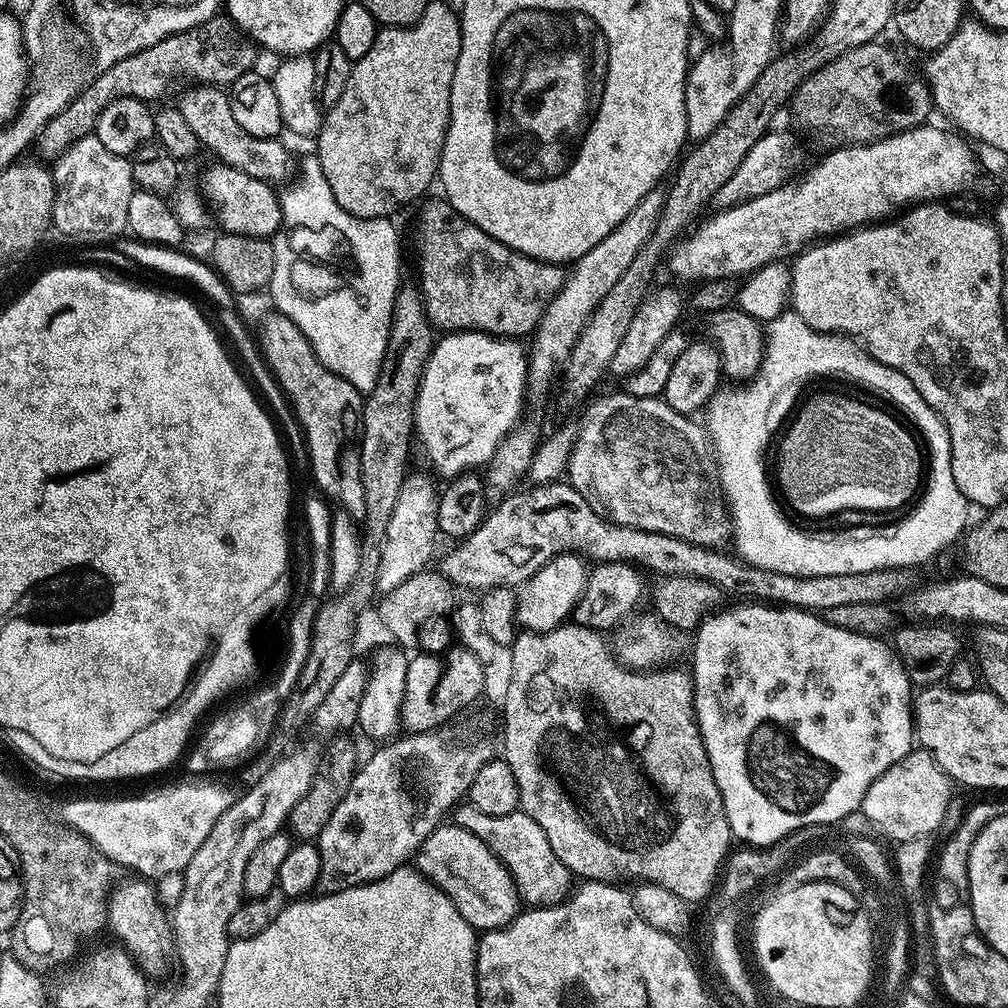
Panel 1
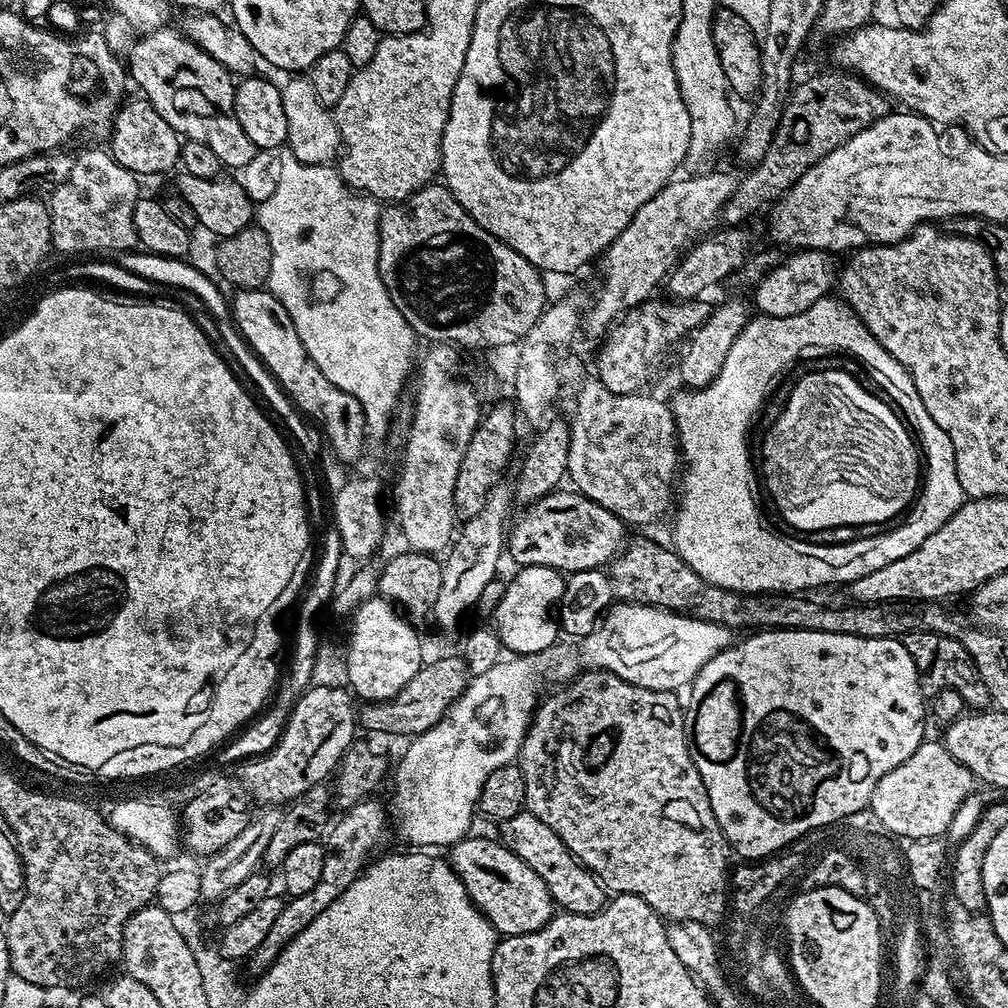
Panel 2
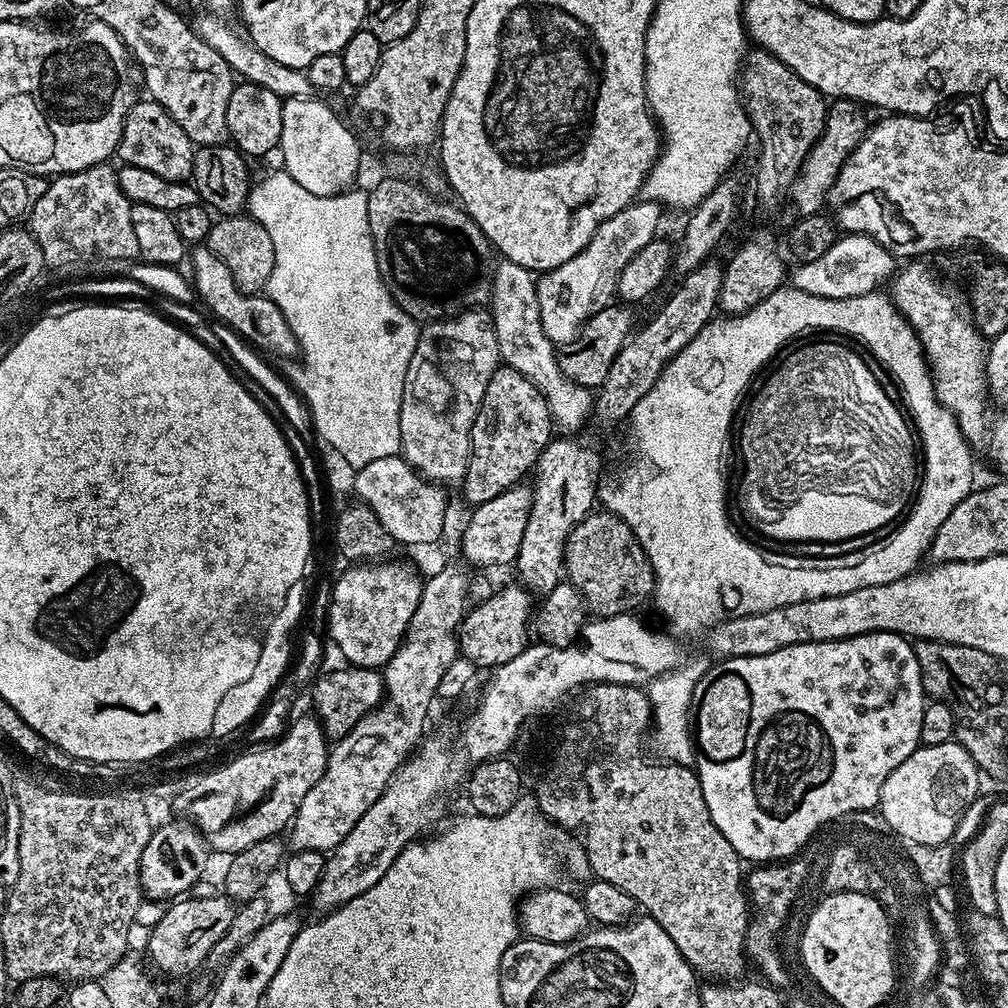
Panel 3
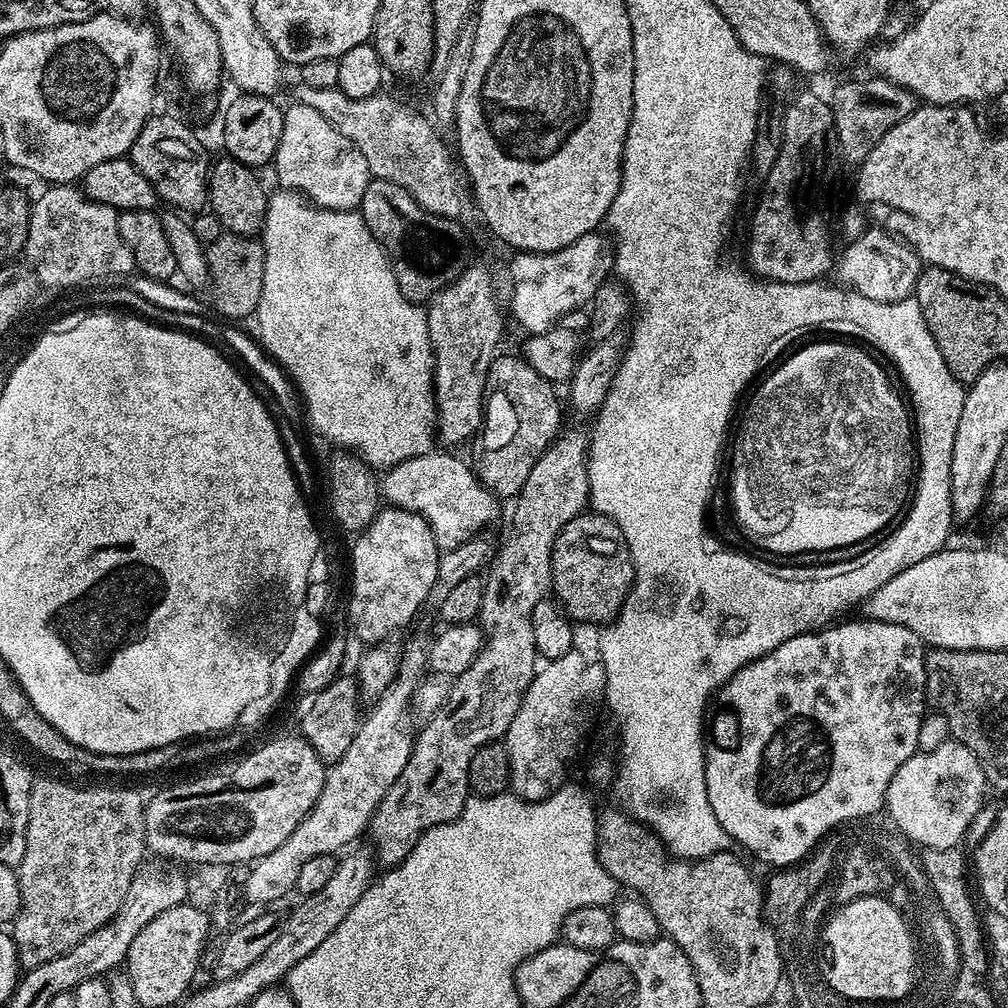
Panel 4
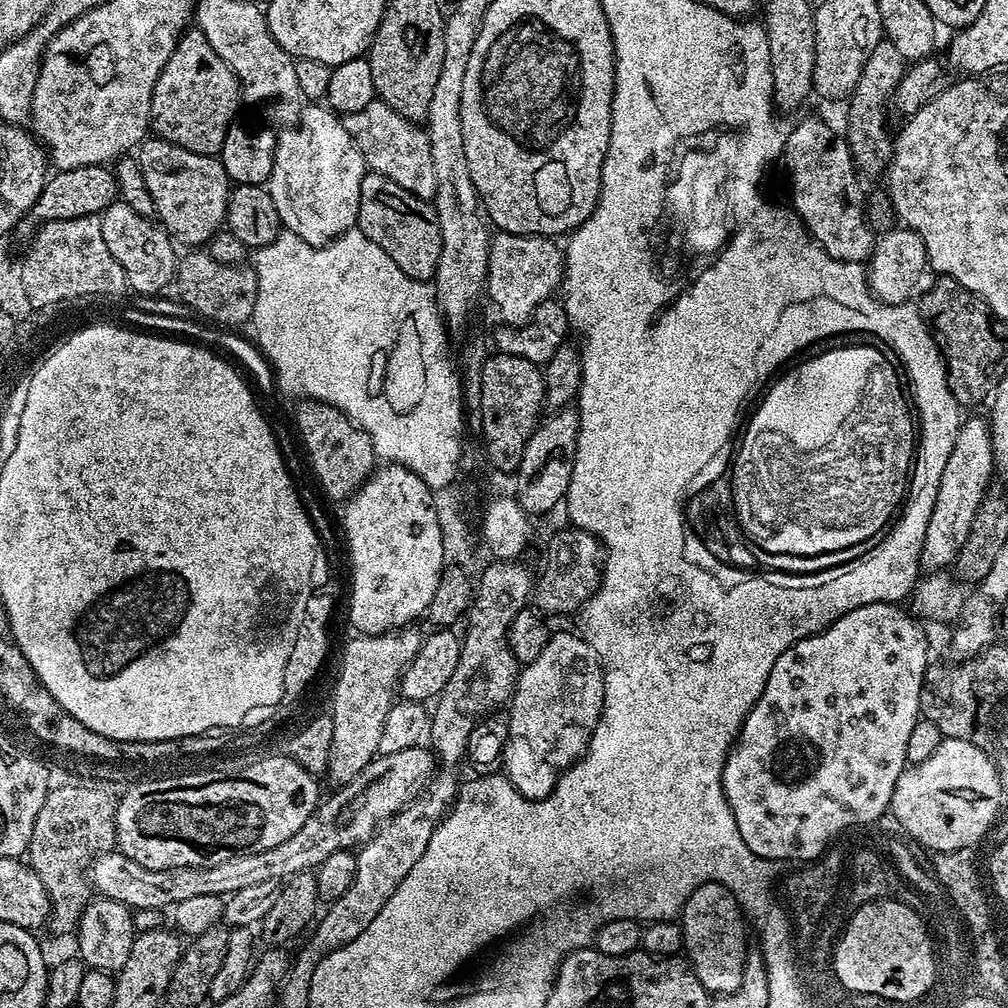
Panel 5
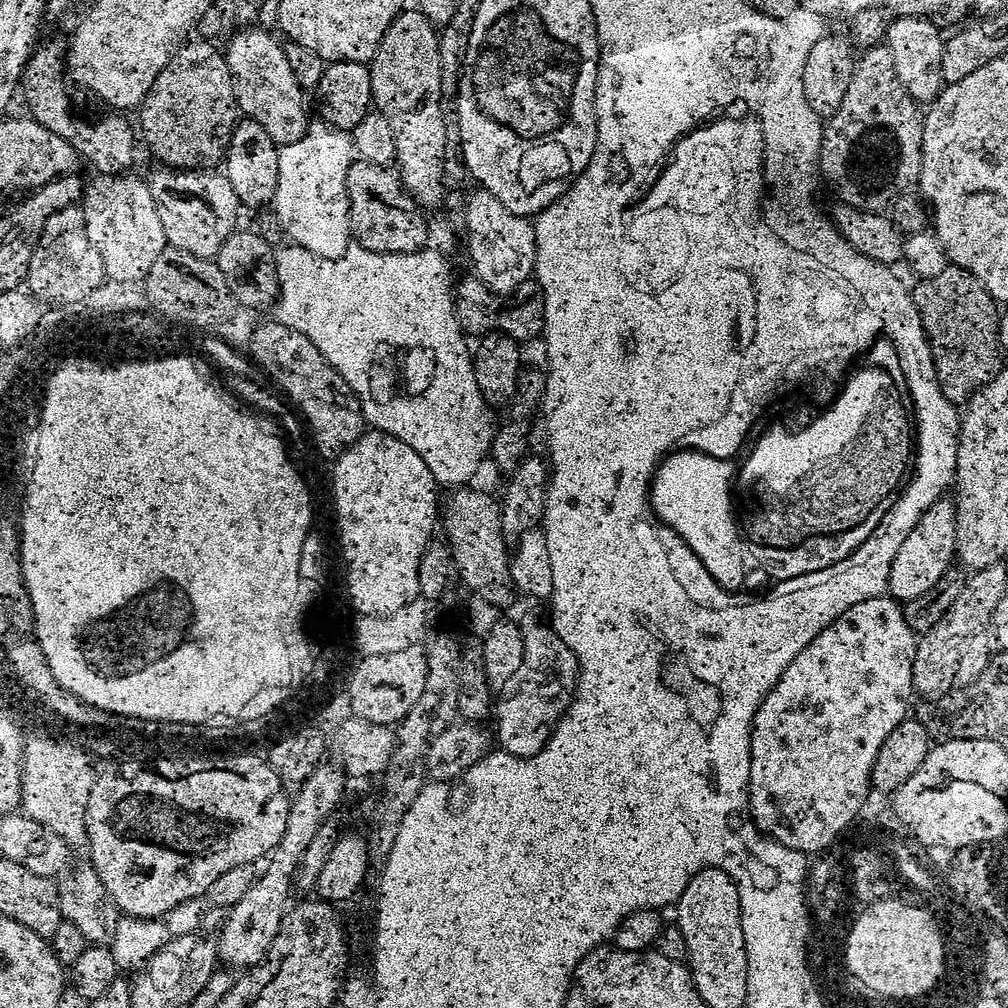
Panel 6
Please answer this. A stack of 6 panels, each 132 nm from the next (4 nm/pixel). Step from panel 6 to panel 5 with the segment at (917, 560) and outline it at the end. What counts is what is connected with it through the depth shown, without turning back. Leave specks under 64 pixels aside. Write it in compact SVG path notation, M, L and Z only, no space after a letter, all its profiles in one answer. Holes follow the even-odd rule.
M972 416L963 421L958 430L958 438L954 438L954 450L950 450L950 458L946 462L946 470L942 470L942 482L938 482L938 498L934 502L934 514L930 514L930 526L926 526L926 542L922 542L922 558L920 567L925 573L936 574L947 566L955 565L956 555L969 537L971 522L978 508L989 491L988 483L994 480L992 463L992 429L989 421L980 416Z

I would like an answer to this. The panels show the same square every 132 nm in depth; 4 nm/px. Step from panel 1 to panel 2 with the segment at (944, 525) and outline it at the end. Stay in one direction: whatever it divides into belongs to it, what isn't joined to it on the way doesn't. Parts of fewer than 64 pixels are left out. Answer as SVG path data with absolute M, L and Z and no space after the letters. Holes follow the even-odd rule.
M832 299L814 302L810 310L790 318L753 315L742 334L734 338L734 346L730 346L730 354L726 354L726 362L722 362L718 376L705 388L680 390L670 400L678 452L683 463L684 460L688 463L684 477L678 480L678 507L670 544L694 574L717 588L731 592L804 594L809 591L807 588L853 584L863 575L918 550L918 546L922 546L938 526L945 524L966 499L954 466L954 442L950 442L950 434L926 414L926 406L922 406L922 398L906 366L870 334L850 305L843 299ZM807 348L824 348L820 350L831 350L859 360L872 379L884 387L886 394L892 395L902 410L906 410L910 422L914 422L914 430L918 430L926 465L924 488L908 520L894 530L841 544L811 544L791 539L776 530L771 532L760 521L756 496L752 493L754 468L750 463L748 427L780 371L794 363Z

